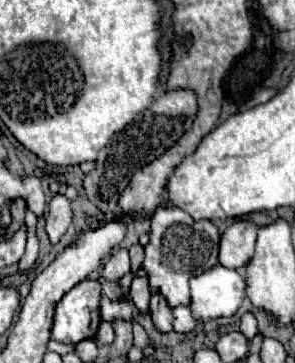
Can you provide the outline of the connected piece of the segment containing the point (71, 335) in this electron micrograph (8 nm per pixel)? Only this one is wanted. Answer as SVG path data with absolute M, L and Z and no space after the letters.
M83 280L73 286L55 306L51 338L63 344L93 338L101 322L99 300L101 284L97 280Z

